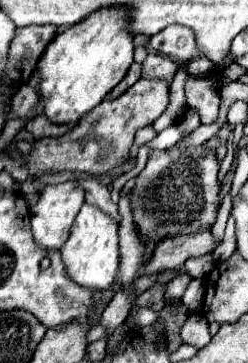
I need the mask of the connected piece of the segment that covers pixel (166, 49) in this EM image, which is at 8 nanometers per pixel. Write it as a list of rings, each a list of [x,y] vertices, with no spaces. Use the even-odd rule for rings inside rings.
[[[171,25],[163,29],[161,33],[153,35],[149,43],[161,55],[173,57],[175,61],[181,61],[181,63],[197,57],[197,45],[195,45],[193,31],[189,31],[183,25]]]

